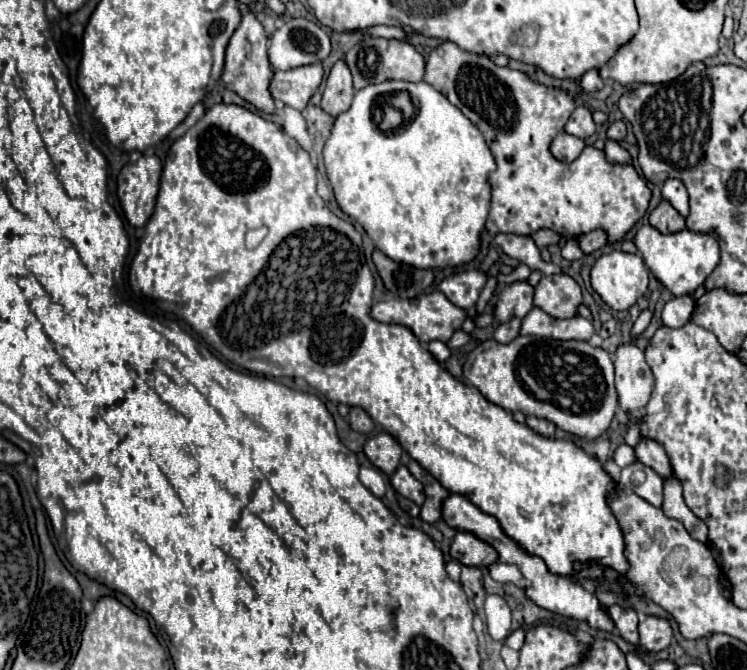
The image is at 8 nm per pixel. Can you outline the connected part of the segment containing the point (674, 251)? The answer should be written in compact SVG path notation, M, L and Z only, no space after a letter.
M644 224L636 238L634 238L646 266L650 272L674 294L694 294L698 286L704 284L708 274L718 266L720 262L720 246L712 234L702 232L690 232L688 228L674 232L674 234L660 234L654 226Z

